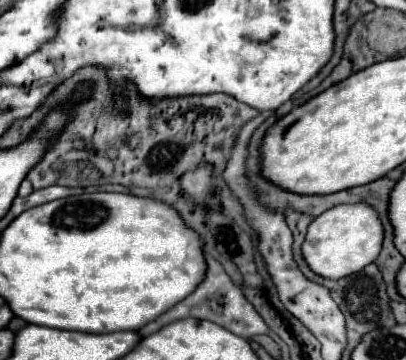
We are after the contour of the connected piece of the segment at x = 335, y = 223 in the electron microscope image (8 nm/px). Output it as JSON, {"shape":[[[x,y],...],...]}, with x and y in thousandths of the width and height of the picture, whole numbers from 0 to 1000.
{"shape":[[[901,561],[833,567],[788,594],[783,606],[773,606],[773,617],[759,628],[744,700],[759,739],[778,761],[833,778],[872,756],[887,756],[897,739],[916,733],[941,694],[941,667],[946,667],[946,628],[936,617],[931,589],[911,567]]]}

